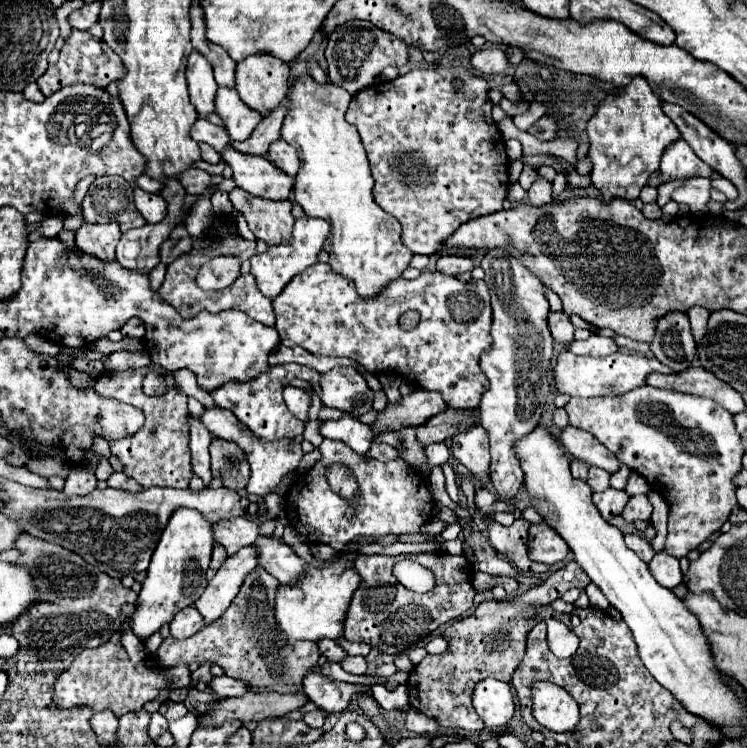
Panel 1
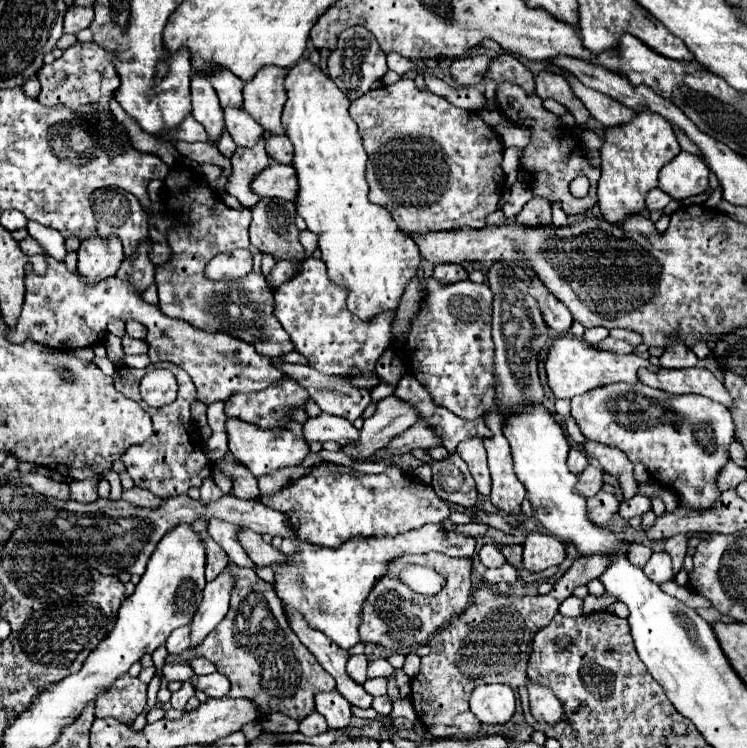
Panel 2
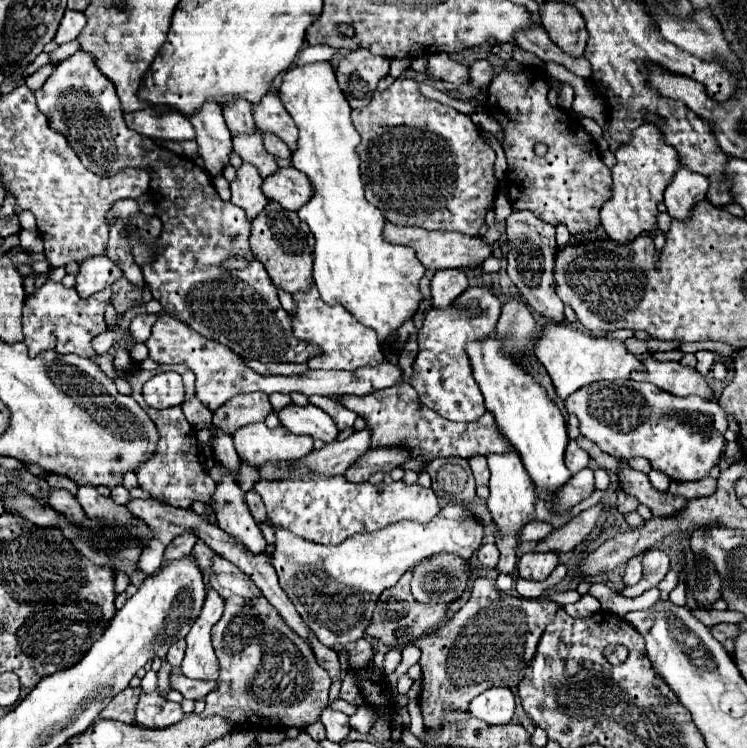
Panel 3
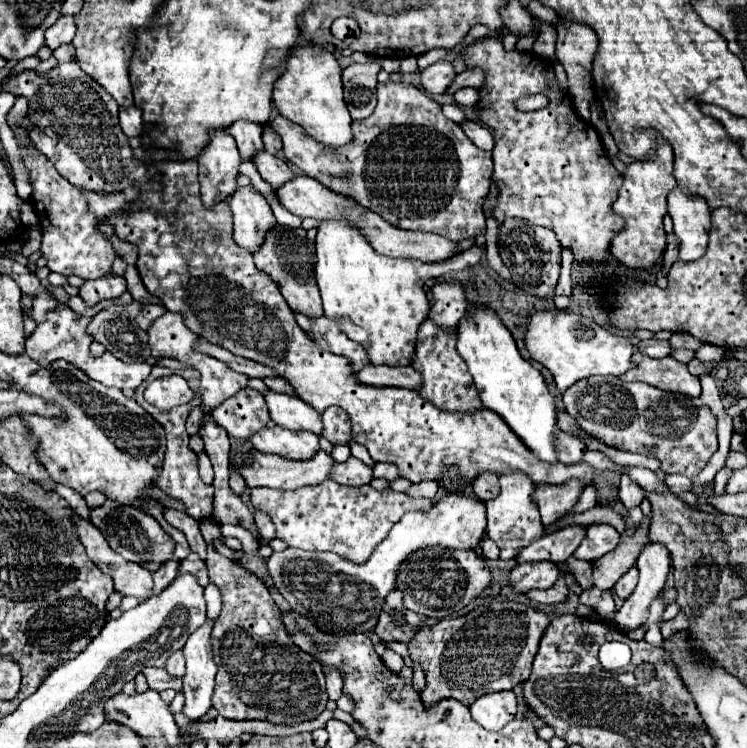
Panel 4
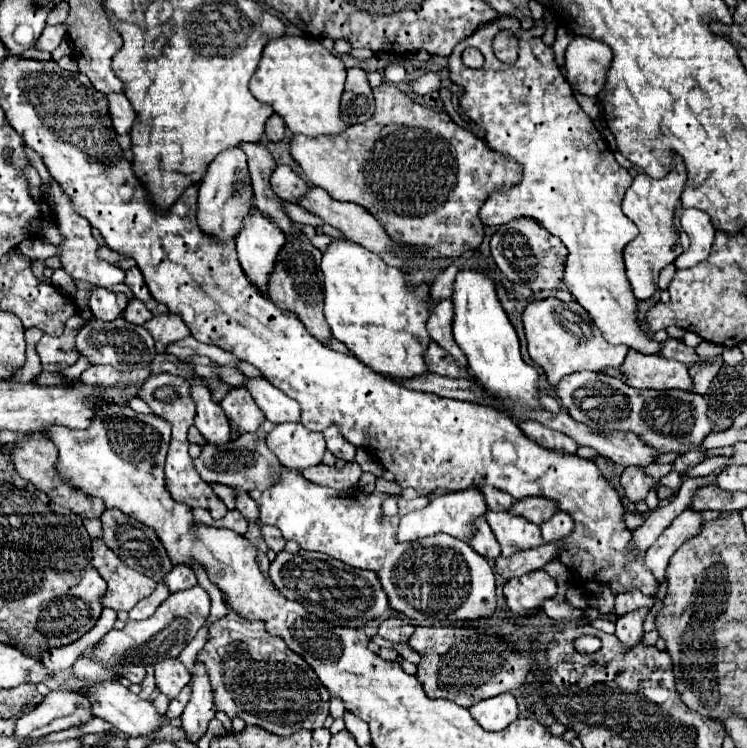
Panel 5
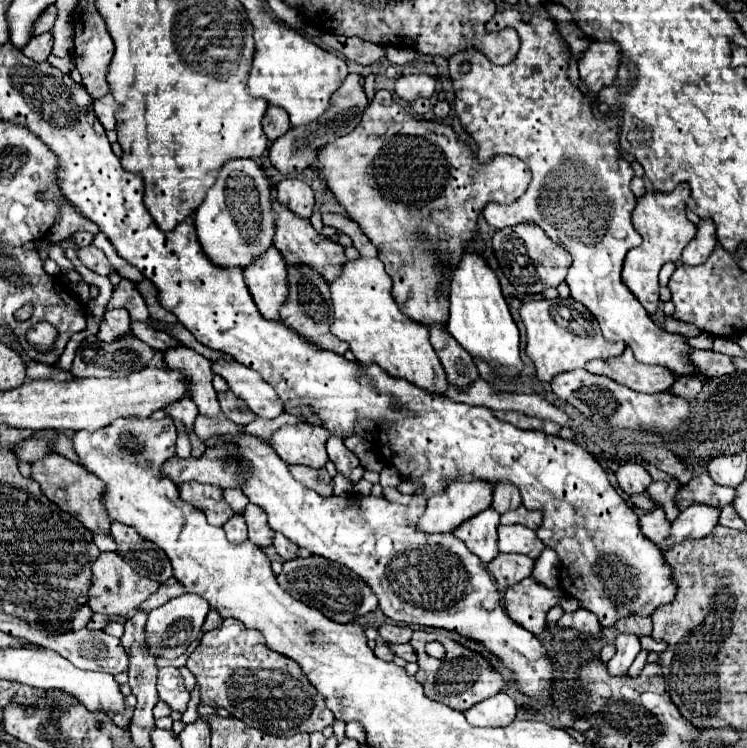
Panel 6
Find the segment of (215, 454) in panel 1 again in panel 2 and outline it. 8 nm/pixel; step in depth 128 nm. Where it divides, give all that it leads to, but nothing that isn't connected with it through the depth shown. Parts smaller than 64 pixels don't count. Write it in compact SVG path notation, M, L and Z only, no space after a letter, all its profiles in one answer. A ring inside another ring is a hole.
M220 458L214 462L214 468L218 468L220 472L228 474L232 478L232 494L236 498L248 498L254 500L260 496L258 492L258 480L248 472L248 468L232 458Z

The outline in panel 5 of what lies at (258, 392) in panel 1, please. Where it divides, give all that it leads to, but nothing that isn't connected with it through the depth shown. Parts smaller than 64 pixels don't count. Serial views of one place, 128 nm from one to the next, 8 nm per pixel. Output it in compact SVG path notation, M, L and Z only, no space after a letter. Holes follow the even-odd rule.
M244 386L232 388L228 396L220 402L224 414L228 420L240 430L240 432L256 432L264 424L264 414L260 412L258 404L252 400L250 392Z

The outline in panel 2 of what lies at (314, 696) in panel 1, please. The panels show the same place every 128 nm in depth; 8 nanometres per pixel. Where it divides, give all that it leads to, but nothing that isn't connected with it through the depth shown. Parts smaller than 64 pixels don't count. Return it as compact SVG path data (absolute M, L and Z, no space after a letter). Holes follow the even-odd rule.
M384 677L367 679L363 687L373 697L383 696L387 694L387 679ZM336 688L332 692L318 692L316 694L316 710L326 718L330 728L346 728L350 722L350 702L340 696L340 692L336 692Z

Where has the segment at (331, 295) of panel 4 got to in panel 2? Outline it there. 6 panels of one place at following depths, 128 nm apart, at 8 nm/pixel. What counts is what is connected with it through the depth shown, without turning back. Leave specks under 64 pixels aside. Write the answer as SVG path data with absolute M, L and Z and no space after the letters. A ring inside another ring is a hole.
M298 62L284 84L288 102L282 126L294 144L294 162L300 184L296 206L306 226L320 236L318 248L332 282L348 286L348 308L362 320L398 308L410 276L416 274L420 254L408 254L408 236L400 232L384 206L368 200L366 152L356 122L348 116L348 96L314 64Z

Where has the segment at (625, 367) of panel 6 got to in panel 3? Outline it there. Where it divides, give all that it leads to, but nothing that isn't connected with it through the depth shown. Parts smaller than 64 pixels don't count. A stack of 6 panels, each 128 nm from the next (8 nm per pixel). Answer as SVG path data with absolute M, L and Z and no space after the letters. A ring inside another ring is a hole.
M646 358L644 366L646 366L644 372L632 374L634 380L652 382L660 390L676 396L696 394L706 400L716 400L714 390L708 386L706 378L696 368L682 366L680 362L656 362L652 358Z

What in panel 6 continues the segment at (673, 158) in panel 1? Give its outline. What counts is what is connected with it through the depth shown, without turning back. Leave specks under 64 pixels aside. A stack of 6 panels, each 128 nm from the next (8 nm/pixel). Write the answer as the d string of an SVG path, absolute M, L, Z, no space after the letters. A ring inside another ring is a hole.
M700 218L696 224L694 240L682 252L682 264L702 264L708 260L710 252L716 246L716 228L710 220Z

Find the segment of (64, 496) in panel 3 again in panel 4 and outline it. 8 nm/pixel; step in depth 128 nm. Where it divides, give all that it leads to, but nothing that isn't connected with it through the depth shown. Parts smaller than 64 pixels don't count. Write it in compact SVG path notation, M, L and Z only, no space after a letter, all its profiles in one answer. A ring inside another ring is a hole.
M72 512L72 524L90 560L104 574L114 578L114 588L122 596L136 596L144 600L152 594L154 582L152 582L152 574L146 568L142 568L140 564L132 564L124 560L120 554L116 554L104 540L104 536L96 530L96 526L90 520L80 518L76 512Z

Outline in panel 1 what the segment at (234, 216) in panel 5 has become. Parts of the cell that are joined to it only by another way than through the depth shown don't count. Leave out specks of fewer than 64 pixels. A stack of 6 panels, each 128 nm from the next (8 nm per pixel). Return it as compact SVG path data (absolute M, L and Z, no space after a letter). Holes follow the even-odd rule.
M192 52L188 56L188 90L190 90L190 102L194 104L196 112L204 118L206 114L214 112L214 96L218 90L218 84L212 76L212 66L200 56L200 52Z

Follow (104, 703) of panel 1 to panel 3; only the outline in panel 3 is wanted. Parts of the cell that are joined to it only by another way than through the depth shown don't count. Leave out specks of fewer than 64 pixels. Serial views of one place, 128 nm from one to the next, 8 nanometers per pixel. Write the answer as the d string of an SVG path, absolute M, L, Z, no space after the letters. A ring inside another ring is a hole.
M124 688L112 702L100 712L100 718L110 718L110 720L120 720L126 724L134 724L134 712L136 712L136 700L140 698L142 688Z

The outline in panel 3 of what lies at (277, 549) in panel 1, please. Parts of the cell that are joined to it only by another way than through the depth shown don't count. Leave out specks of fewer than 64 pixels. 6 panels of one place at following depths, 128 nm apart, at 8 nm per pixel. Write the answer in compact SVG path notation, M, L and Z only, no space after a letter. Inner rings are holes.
M224 476L212 496L212 506L216 512L216 524L224 528L232 538L236 538L252 554L266 554L266 540L260 526L248 512L244 502L244 492L232 476Z

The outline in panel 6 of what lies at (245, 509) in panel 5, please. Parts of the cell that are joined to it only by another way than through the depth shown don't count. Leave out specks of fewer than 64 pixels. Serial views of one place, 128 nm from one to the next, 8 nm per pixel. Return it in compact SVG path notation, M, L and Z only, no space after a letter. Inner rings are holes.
M248 504L244 510L246 526L248 526L248 540L256 546L268 546L272 544L274 532L268 528L266 516L262 508L256 508L256 504Z

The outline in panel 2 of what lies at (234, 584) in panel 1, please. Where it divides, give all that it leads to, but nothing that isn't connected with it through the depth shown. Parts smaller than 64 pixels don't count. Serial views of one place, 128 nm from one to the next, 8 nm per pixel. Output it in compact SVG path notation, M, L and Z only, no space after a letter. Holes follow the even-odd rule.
M230 568L220 572L220 576L216 576L212 582L206 582L204 600L192 620L192 646L198 644L202 638L206 638L226 616L232 582L234 580L232 580Z

